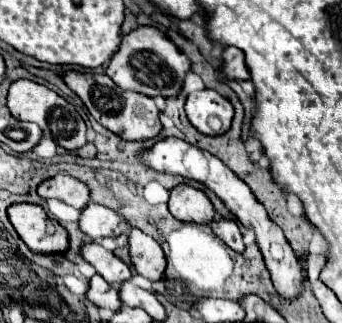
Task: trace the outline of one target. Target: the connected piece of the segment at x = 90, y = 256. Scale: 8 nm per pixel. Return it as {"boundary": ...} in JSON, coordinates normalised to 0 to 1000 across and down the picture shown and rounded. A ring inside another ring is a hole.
{"boundary":[[[260,752],[243,765],[243,796],[278,827],[278,839],[307,864],[319,870],[325,882],[348,889],[354,876],[365,876],[371,864],[383,864],[383,833],[325,777],[301,771],[295,759],[284,752]]]}

